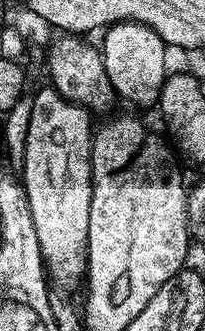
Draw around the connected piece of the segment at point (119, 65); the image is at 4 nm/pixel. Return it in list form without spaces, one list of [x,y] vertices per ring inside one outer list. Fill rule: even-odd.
[[[114,23],[102,32],[101,54],[105,61],[105,73],[113,85],[116,96],[139,107],[154,108],[159,102],[163,83],[169,76],[167,54],[169,48],[153,29],[140,23]]]

